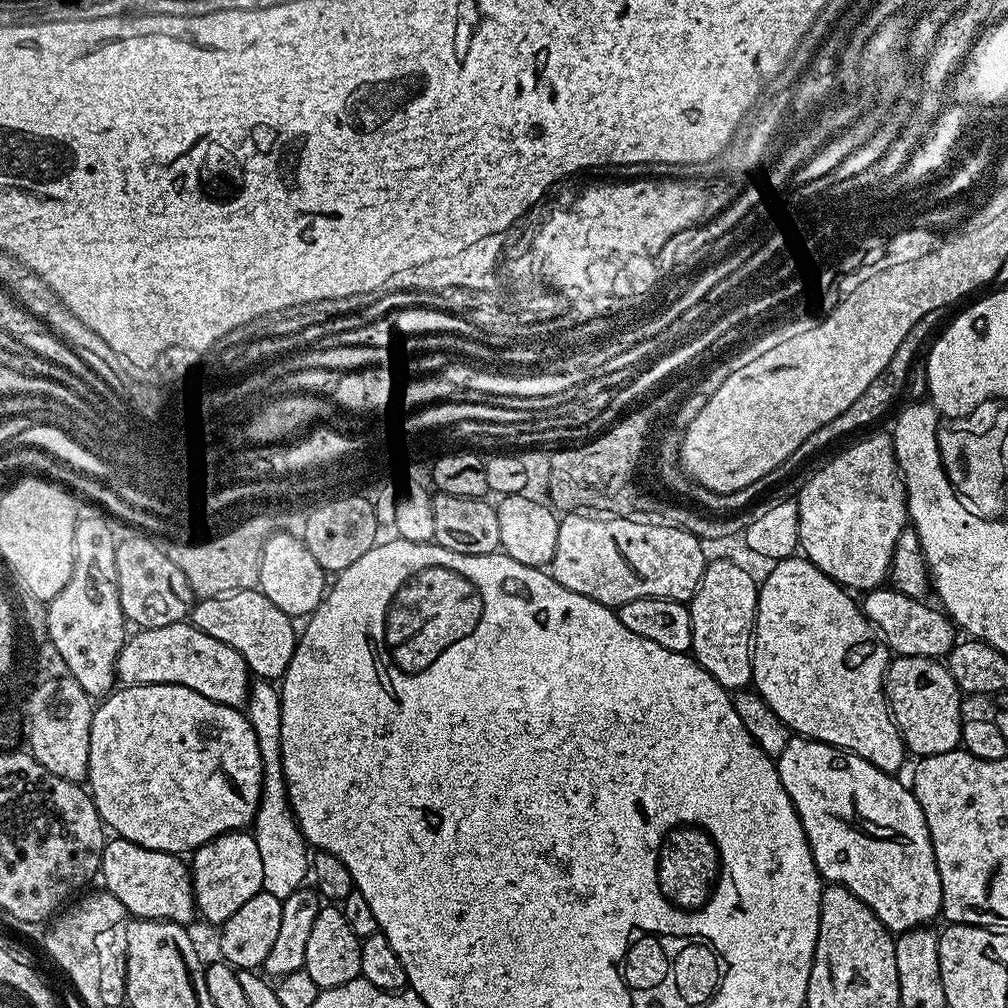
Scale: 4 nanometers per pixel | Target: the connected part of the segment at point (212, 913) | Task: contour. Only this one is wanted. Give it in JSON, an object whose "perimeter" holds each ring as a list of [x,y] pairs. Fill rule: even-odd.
{"perimeter":[[[251,831],[223,832],[218,838],[206,842],[195,849],[190,856],[190,871],[192,874],[192,893],[196,899],[196,911],[199,919],[209,920],[213,926],[219,926],[230,918],[254,894],[262,890],[262,858],[258,854],[258,842]]]}

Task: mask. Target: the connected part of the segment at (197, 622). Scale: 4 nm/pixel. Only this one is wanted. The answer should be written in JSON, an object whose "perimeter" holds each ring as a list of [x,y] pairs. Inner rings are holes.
{"perimeter":[[[256,588],[197,599],[192,605],[190,622],[202,630],[202,634],[210,634],[210,638],[218,638],[218,642],[234,646],[234,650],[238,650],[247,662],[253,677],[269,682],[279,681],[290,666],[290,658],[294,658],[298,628],[292,625],[295,624],[293,617],[278,610],[278,606],[274,606],[274,602]]]}

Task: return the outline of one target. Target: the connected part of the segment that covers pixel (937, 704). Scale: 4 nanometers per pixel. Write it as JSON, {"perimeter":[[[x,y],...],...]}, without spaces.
{"perimeter":[[[896,656],[884,675],[884,691],[904,747],[913,757],[957,751],[960,744],[962,693],[947,663],[930,656]]]}

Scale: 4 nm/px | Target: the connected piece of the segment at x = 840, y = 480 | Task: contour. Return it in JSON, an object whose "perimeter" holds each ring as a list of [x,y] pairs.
{"perimeter":[[[891,435],[868,436],[840,452],[825,468],[820,468],[804,484],[796,500],[800,548],[806,559],[818,566],[832,580],[837,580],[849,590],[871,590],[888,580],[894,546],[898,534],[909,523],[908,496],[904,492],[904,479],[896,465],[896,455]]]}

